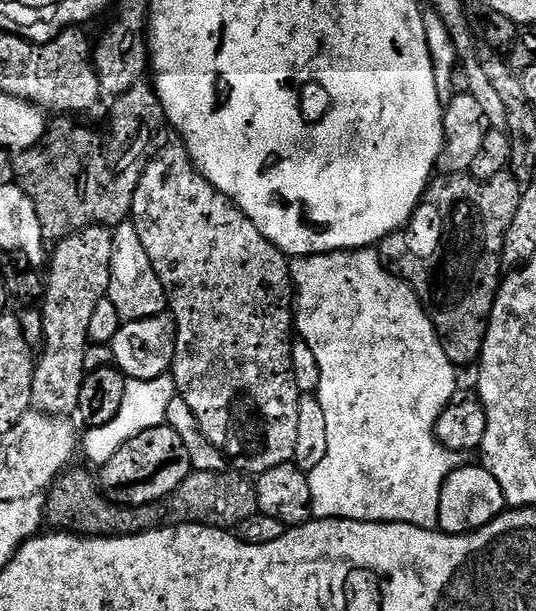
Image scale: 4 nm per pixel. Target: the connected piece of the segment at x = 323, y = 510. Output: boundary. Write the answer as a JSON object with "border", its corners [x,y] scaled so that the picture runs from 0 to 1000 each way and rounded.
{"border":[[[696,406],[634,409],[619,414],[597,414],[593,419],[571,419],[547,422],[539,434],[543,437],[545,465],[549,471],[549,538],[556,547],[558,556],[571,561],[571,568],[578,568],[578,574],[586,574],[586,581],[593,586],[593,633],[588,640],[588,650],[601,660],[601,673],[608,678],[608,707],[616,727],[608,732],[608,745],[601,750],[601,758],[593,758],[593,764],[586,764],[586,771],[575,776],[575,789],[578,791],[578,810],[582,812],[582,845],[601,853],[718,853],[720,856],[765,856],[778,859],[789,866],[810,866],[819,861],[817,849],[817,823],[825,810],[825,797],[832,791],[832,784],[847,771],[860,768],[864,761],[882,759],[884,748],[881,741],[856,741],[854,738],[838,738],[838,735],[813,717],[813,694],[825,679],[825,673],[840,660],[840,653],[854,642],[851,630],[853,599],[832,581],[832,574],[825,574],[821,566],[821,552],[813,547],[813,537],[806,534],[806,524],[795,516],[795,509],[787,502],[787,496],[778,489],[776,478],[771,476],[752,455],[735,453],[722,439],[713,432],[707,412]]]}

